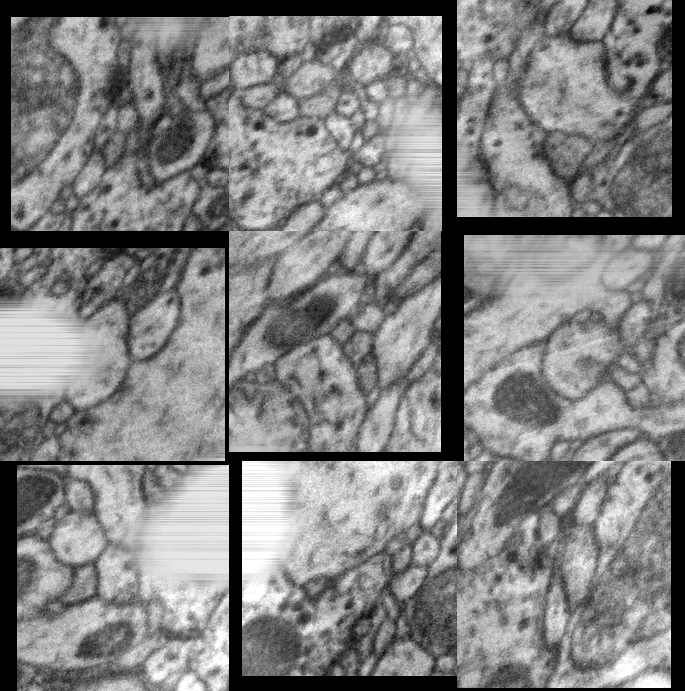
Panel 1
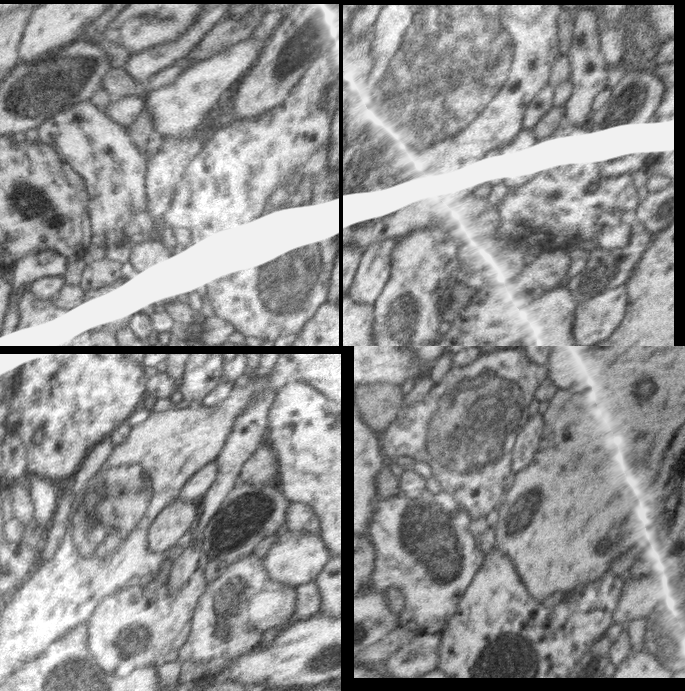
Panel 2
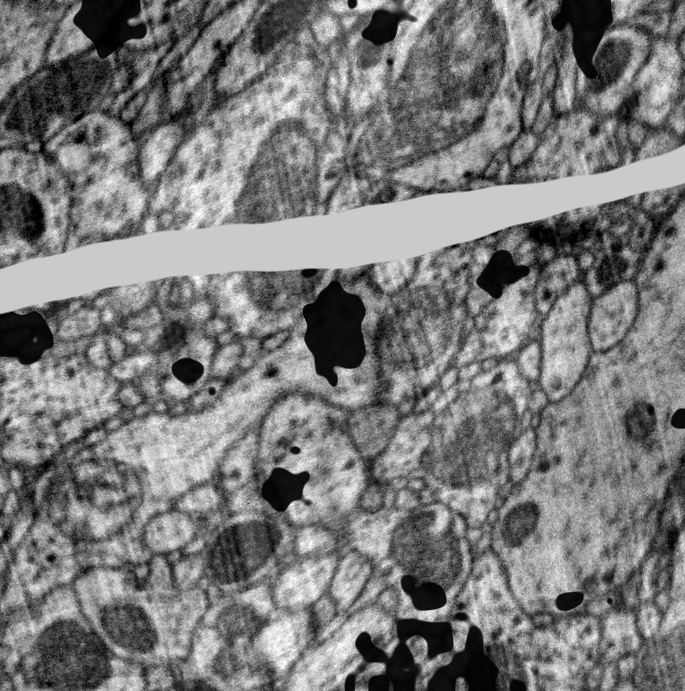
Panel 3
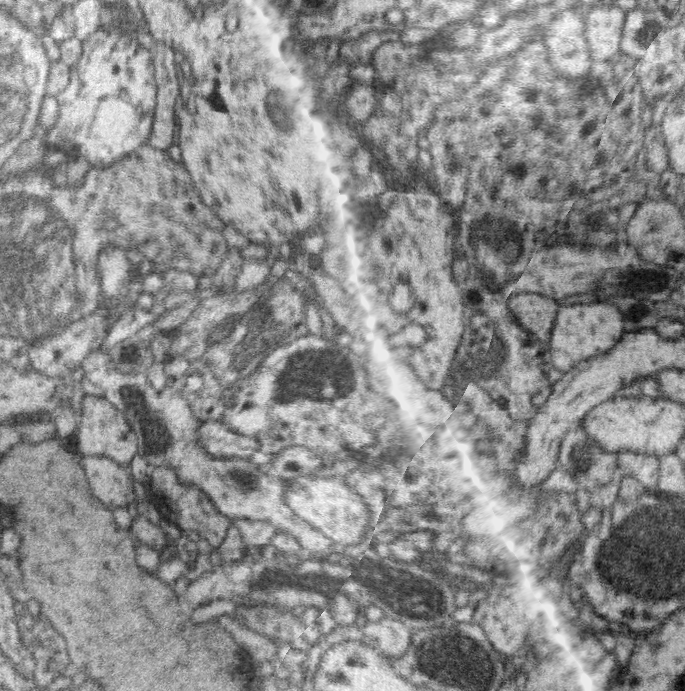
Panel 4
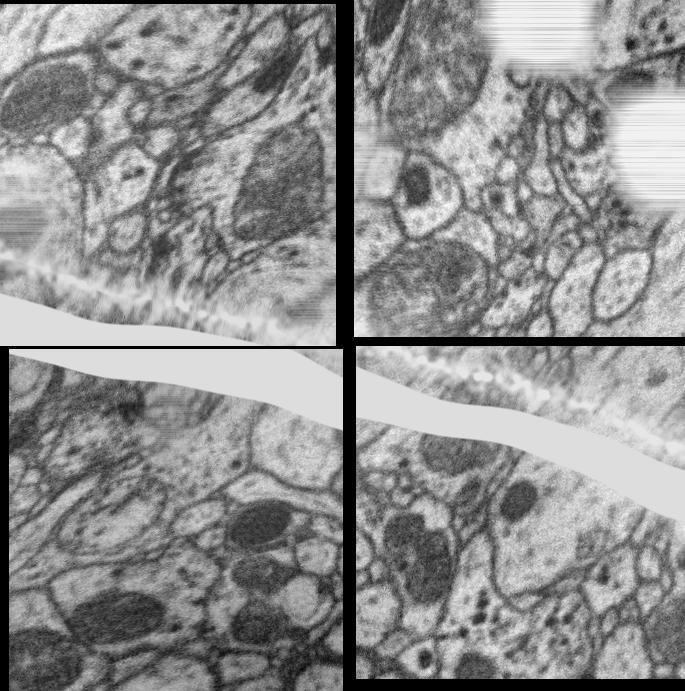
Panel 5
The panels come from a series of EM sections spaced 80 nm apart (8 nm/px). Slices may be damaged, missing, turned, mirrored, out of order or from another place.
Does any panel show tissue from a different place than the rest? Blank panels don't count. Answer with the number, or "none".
4

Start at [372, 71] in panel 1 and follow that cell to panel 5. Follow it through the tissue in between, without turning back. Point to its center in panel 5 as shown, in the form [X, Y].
[128, 231]

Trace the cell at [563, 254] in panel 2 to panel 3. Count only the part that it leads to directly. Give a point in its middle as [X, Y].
[556, 275]

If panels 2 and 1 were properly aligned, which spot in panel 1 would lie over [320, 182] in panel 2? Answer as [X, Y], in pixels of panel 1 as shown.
[542, 643]

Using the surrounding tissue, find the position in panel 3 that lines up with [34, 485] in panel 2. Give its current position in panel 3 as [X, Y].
[10, 470]

